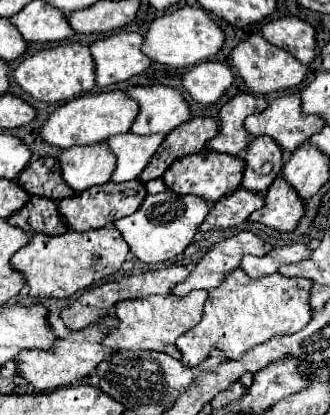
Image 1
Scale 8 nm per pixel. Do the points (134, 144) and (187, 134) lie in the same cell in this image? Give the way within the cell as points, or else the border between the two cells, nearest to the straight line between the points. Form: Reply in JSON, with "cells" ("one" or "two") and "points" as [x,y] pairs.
{"cells":"two","points":[[139,178],[142,171],[152,160],[152,157],[159,151],[162,143],[166,140],[166,136]]}

